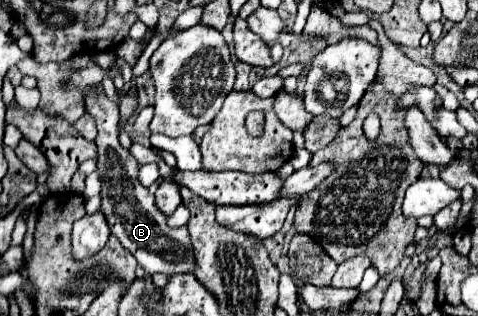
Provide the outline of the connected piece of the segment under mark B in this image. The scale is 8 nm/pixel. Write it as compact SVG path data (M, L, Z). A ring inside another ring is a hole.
M87 96L87 112L97 120L97 172L101 176L101 212L107 218L111 234L137 258L139 266L147 274L161 272L165 276L187 274L195 270L195 254L191 252L191 238L187 226L169 228L165 214L155 208L155 200L149 190L139 182L141 164L119 144L119 106L107 96Z

